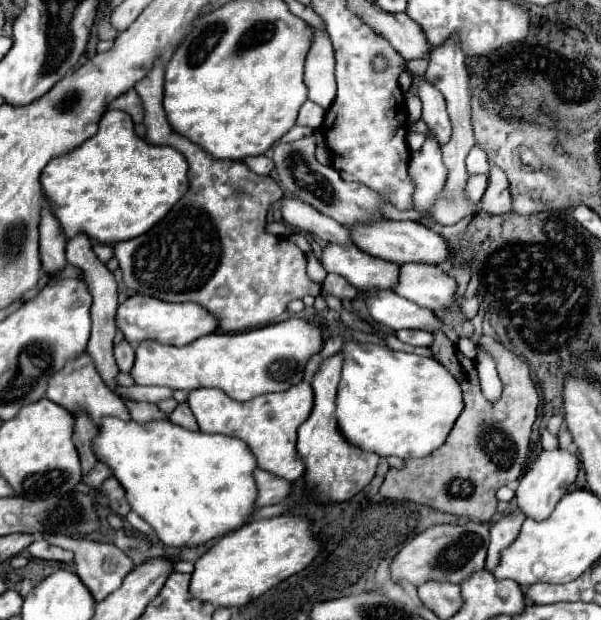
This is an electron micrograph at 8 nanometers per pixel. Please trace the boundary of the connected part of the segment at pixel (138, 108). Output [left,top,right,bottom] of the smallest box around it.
[108,90,144,122]

